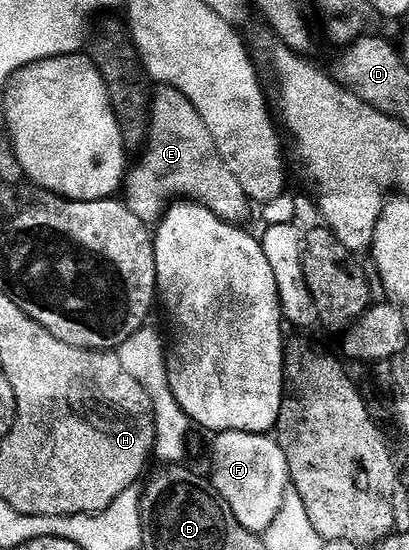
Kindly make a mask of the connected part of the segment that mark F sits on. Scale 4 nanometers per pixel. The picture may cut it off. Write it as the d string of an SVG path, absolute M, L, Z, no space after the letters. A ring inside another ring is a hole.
M242 431L220 432L214 439L211 455L211 485L231 509L245 529L264 534L282 507L283 493L288 487L286 454L270 436Z

